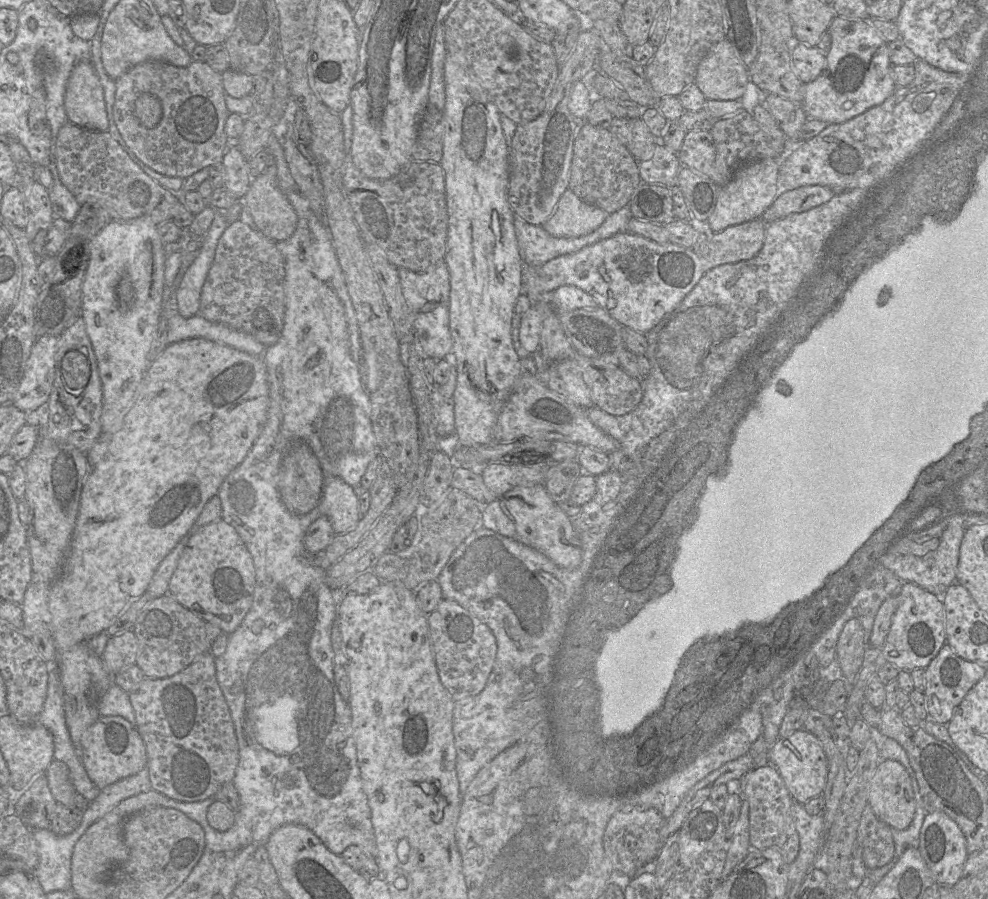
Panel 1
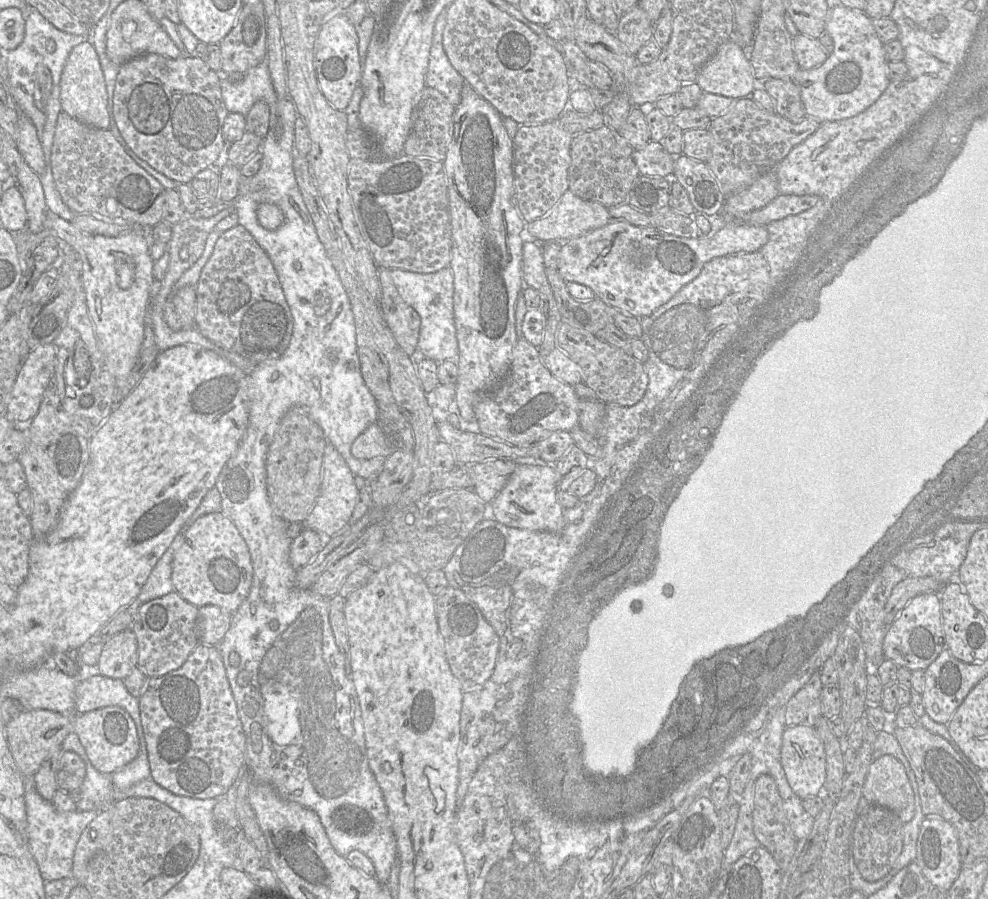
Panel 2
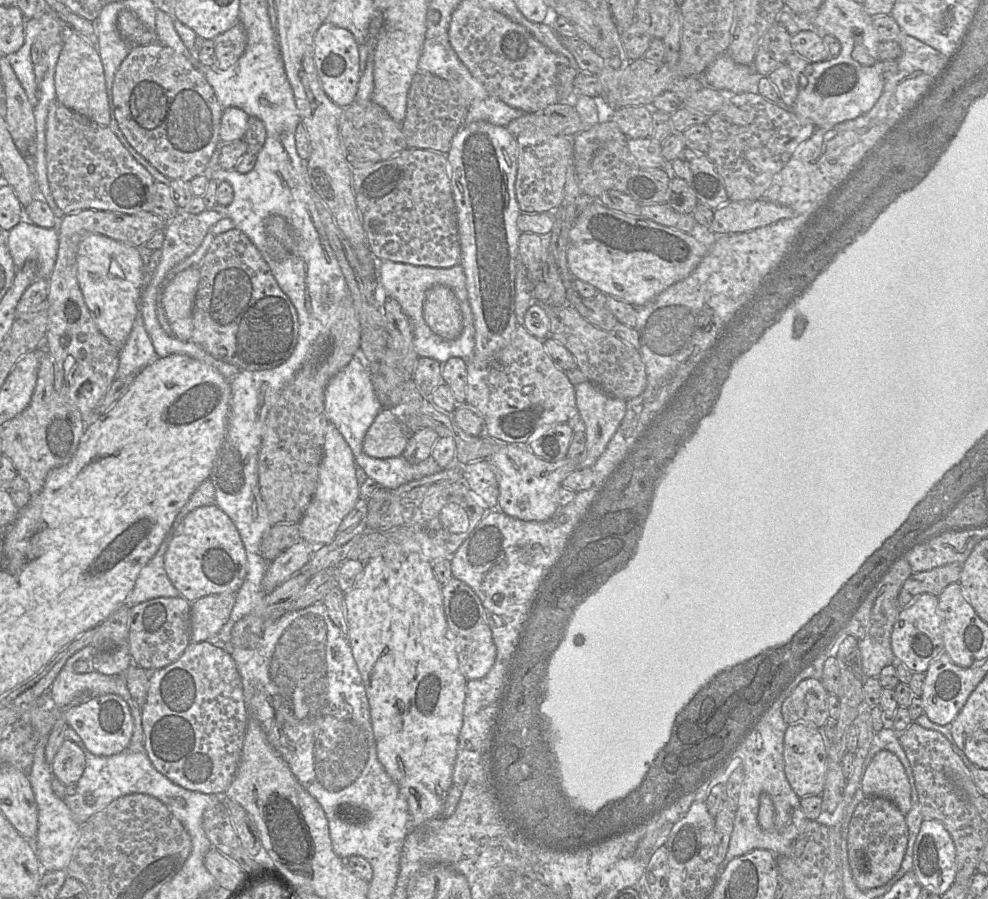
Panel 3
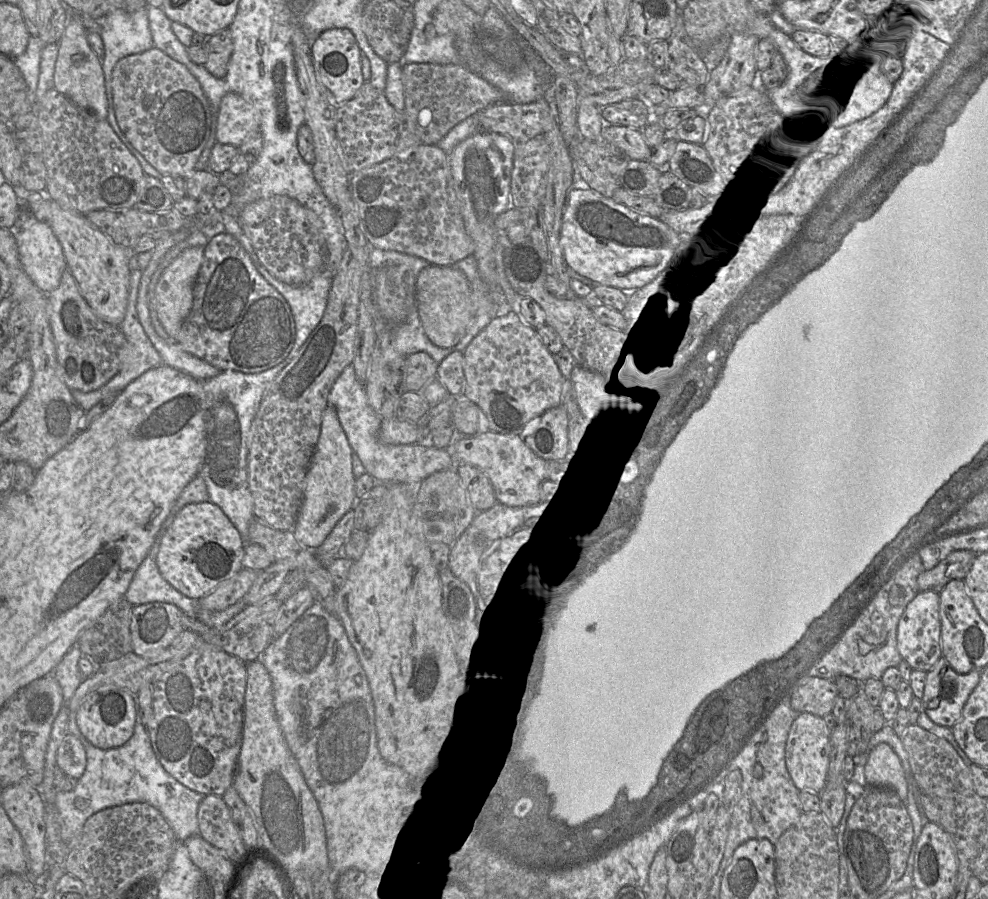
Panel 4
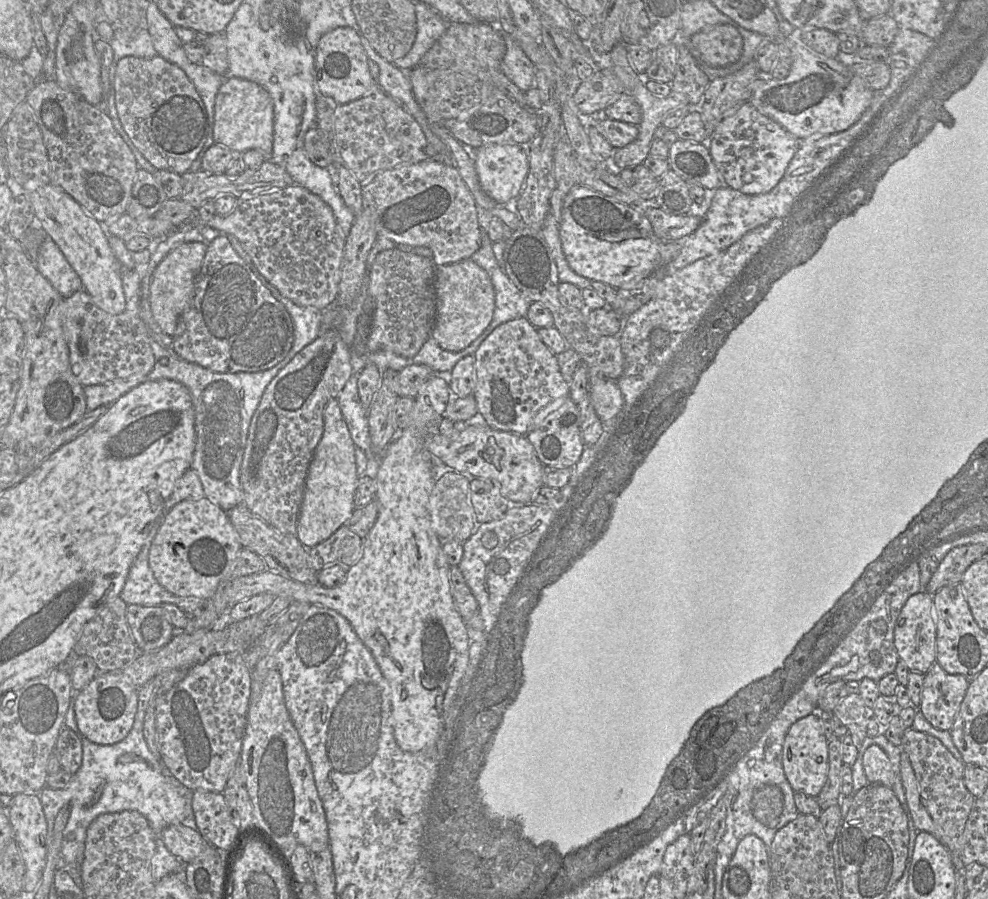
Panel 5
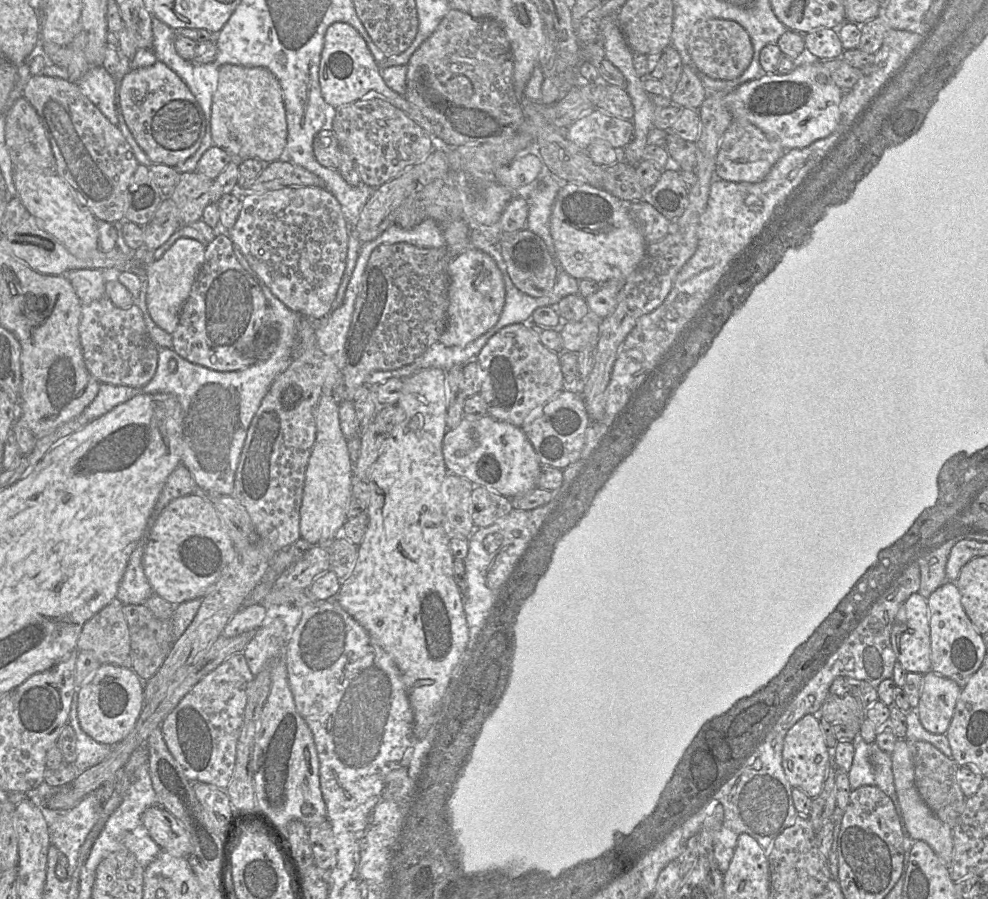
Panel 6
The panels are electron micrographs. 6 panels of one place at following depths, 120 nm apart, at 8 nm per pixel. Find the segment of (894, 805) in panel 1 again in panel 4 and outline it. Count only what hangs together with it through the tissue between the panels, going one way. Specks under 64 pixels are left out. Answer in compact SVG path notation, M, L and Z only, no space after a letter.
M879 743L870 752L864 768L868 786L882 786L894 789L899 798L907 798L907 780L901 761L887 743Z

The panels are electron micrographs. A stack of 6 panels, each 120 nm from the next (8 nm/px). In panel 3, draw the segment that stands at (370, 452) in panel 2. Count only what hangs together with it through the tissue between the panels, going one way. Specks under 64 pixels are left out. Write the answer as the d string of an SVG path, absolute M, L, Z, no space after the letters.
M381 408L363 439L363 452L383 459L402 455L411 433L389 408Z

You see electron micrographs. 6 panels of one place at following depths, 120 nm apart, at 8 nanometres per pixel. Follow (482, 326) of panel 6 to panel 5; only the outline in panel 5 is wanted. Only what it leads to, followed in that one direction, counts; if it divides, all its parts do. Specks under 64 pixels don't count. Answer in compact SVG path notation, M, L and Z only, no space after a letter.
M469 258L436 267L434 288L436 322L431 336L446 351L462 351L484 332L493 318L495 291L491 278Z

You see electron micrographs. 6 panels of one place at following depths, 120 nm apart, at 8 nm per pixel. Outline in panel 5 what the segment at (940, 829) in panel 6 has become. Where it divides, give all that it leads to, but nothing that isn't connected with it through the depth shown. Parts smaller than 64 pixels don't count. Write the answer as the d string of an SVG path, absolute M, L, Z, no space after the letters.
M903 751L900 758L900 775L905 792L906 803L915 827L919 831L926 831L933 834L940 841L940 831L937 829L937 826L923 804L920 796L920 788L910 760Z

